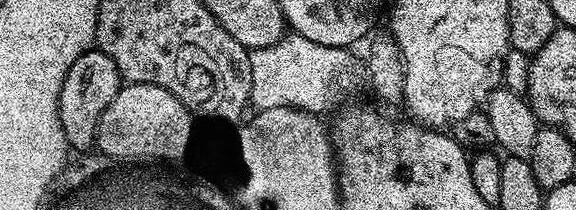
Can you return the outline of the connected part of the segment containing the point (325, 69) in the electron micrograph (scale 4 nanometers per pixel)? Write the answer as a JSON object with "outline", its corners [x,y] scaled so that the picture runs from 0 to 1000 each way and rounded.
{"outline":[[[512,157],[495,162],[476,214],[432,248],[436,462],[443,524],[514,510],[547,548],[587,505],[618,367],[602,229],[547,210]]]}

